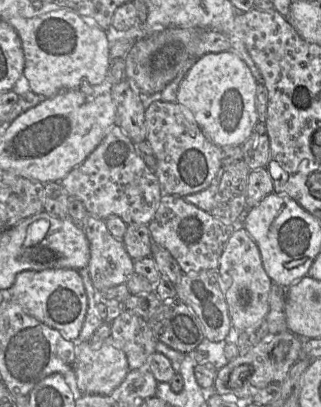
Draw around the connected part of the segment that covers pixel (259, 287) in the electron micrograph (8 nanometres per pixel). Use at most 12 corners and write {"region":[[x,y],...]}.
{"region":[[245,229],[217,272],[233,329],[257,330],[273,282]]}

